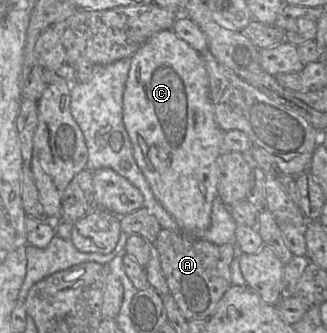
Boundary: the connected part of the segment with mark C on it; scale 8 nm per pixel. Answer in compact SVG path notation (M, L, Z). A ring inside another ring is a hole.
M172 30L154 34L130 58L123 123L135 161L159 203L188 235L211 224L224 131L218 126L202 56Z

